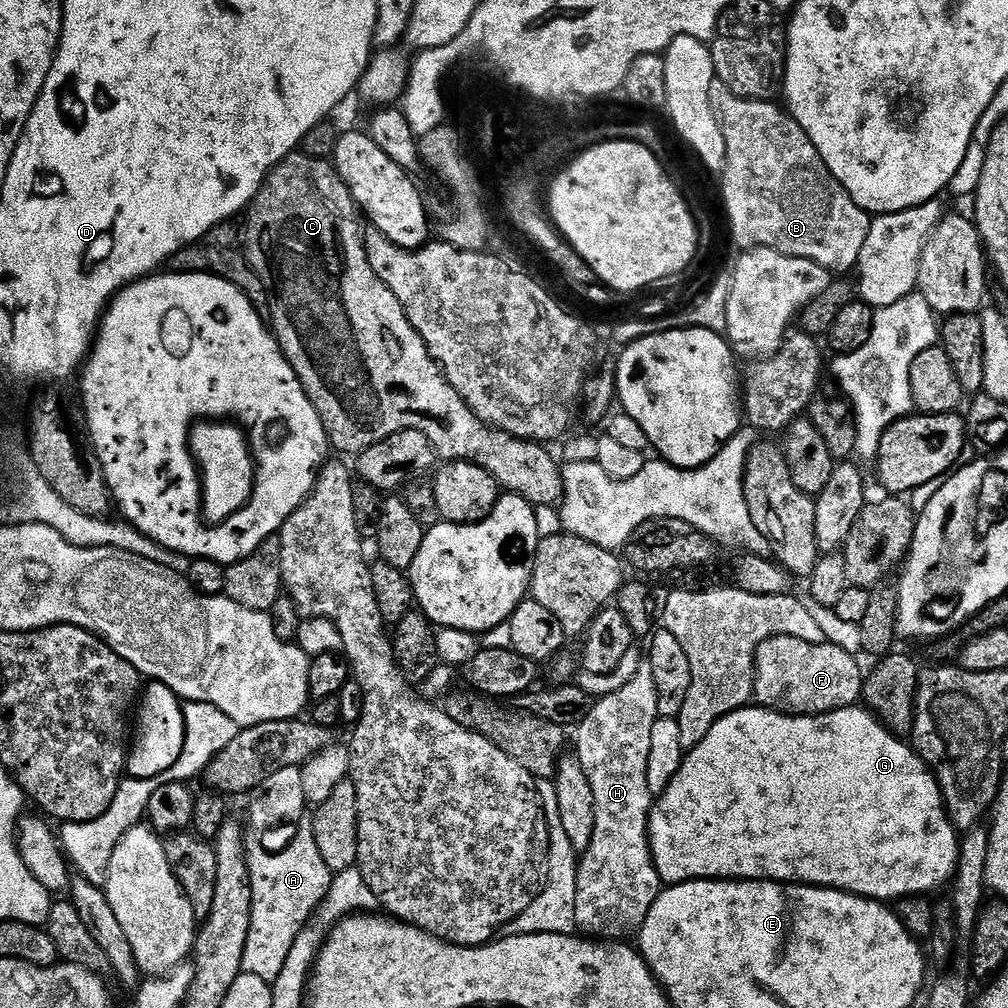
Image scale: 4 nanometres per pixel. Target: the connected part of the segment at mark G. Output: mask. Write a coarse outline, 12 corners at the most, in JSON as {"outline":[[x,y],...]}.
{"outline":[[867,707],[715,720],[648,814],[665,885],[868,900],[957,875]]}

